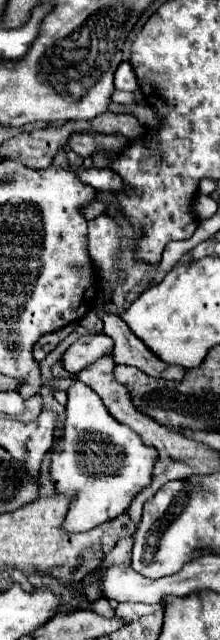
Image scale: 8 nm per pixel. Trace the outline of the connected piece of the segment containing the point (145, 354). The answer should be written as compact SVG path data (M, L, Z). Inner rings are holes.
M102 314L102 322L104 322L104 332L106 336L110 336L114 340L114 362L116 364L128 364L128 366L136 366L142 372L146 372L148 376L154 378L166 378L166 380L184 380L184 368L182 366L172 366L162 362L160 358L156 358L142 340L138 340L130 328L126 326L126 322L118 316L118 314Z

